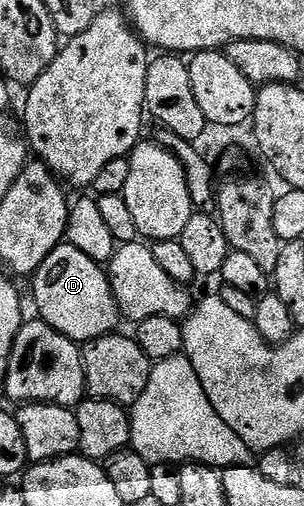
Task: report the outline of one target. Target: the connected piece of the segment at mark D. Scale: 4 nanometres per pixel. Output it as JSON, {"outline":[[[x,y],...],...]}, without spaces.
{"outline":[[[64,243],[54,249],[41,263],[41,267],[33,275],[35,281],[35,305],[39,308],[38,316],[49,327],[61,331],[61,335],[71,338],[76,343],[95,341],[98,337],[114,334],[121,322],[121,314],[117,307],[117,299],[111,294],[111,283],[104,266],[79,251],[77,247]]]}

